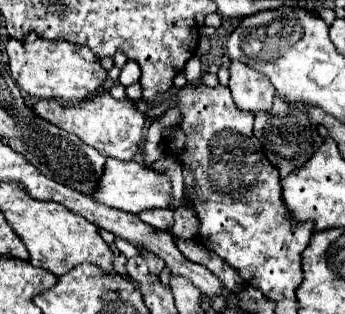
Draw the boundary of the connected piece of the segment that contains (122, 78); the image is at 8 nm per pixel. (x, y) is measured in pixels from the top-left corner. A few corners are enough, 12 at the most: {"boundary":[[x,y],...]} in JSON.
{"boundary":[[128,60],[118,81],[128,87],[140,78],[140,66]]}

